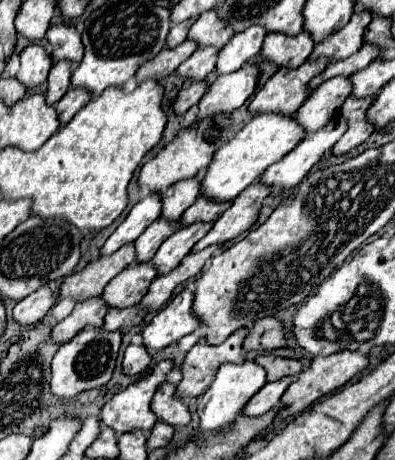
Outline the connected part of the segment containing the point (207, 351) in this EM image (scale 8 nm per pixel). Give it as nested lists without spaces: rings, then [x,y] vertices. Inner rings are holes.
[[[239,328],[223,344],[217,344],[217,346],[207,344],[205,338],[199,338],[197,344],[185,356],[183,380],[179,382],[179,388],[177,388],[179,396],[191,398],[191,396],[203,394],[211,386],[211,380],[215,380],[215,372],[221,364],[245,362],[243,340],[247,332],[249,328]]]

